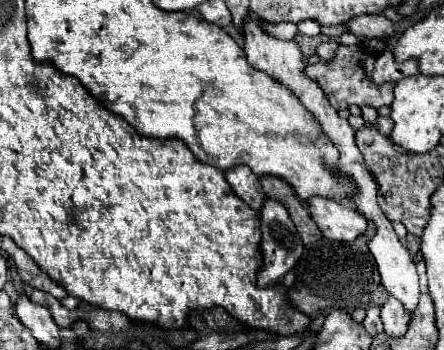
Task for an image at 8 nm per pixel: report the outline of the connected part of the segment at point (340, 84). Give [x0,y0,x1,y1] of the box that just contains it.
[305,44,395,110]

